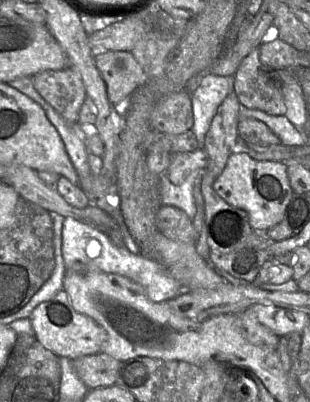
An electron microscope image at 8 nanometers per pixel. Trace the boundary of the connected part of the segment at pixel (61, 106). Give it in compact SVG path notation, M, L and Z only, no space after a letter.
M72 68L46 70L32 76L40 96L69 123L78 122L86 91L81 77Z

